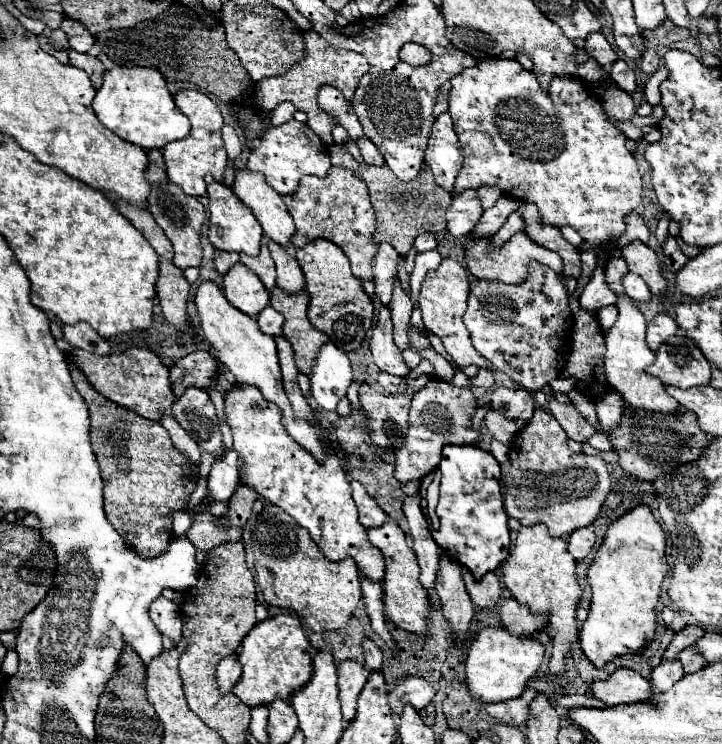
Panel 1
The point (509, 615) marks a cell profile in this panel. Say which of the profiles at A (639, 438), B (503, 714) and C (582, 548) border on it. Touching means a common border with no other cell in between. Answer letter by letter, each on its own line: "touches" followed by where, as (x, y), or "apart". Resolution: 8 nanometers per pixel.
A: apart
B: apart
C: apart

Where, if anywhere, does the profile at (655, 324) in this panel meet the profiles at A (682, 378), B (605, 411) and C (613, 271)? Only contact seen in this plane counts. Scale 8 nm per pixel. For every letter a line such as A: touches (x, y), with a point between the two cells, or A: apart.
A: touches (666, 340)
B: apart
C: apart

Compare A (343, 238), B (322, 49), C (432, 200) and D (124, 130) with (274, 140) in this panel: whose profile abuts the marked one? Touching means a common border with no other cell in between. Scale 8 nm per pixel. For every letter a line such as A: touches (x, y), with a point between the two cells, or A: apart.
A: touches (303, 176)
B: touches (317, 135)
C: touches (329, 156)
D: apart

